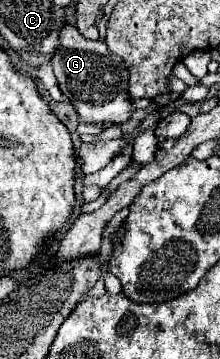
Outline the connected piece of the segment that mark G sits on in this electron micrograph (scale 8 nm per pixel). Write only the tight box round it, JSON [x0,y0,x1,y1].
[51,23,131,123]

